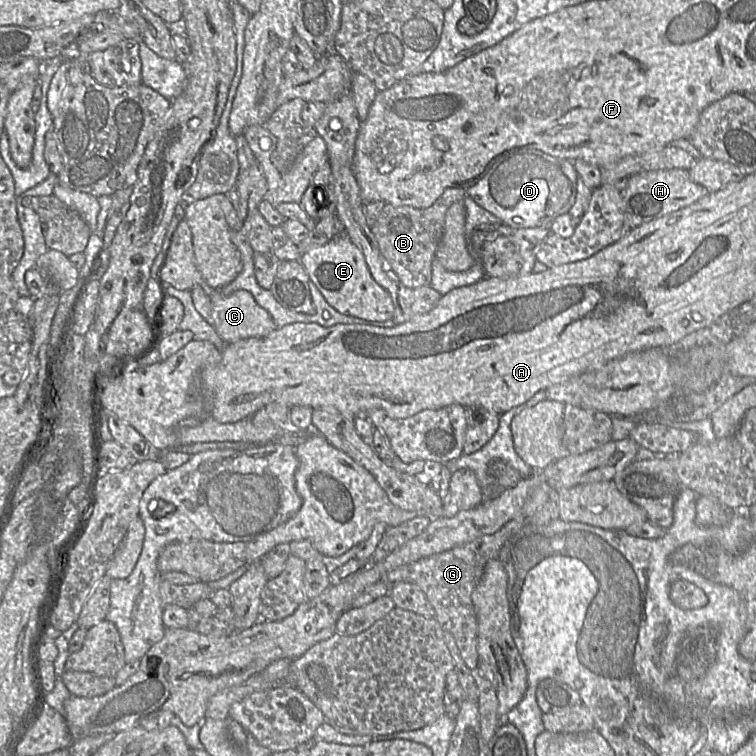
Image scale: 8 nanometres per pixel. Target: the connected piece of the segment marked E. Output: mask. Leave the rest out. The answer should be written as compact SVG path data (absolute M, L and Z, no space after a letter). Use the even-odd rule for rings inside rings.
M346 235L336 236L324 245L302 252L299 261L312 284L341 314L369 321L392 319L395 308L390 294L374 280L363 253Z

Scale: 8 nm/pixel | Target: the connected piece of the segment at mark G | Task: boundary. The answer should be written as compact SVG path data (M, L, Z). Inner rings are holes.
M517 515L493 534L483 535L450 550L400 566L386 575L385 580L390 585L406 582L418 586L423 591L434 608L434 618L444 631L453 637L463 662L472 670L477 669L479 663L478 622L472 593L483 575L487 562L498 557L505 542L517 533L527 520L522 515Z

